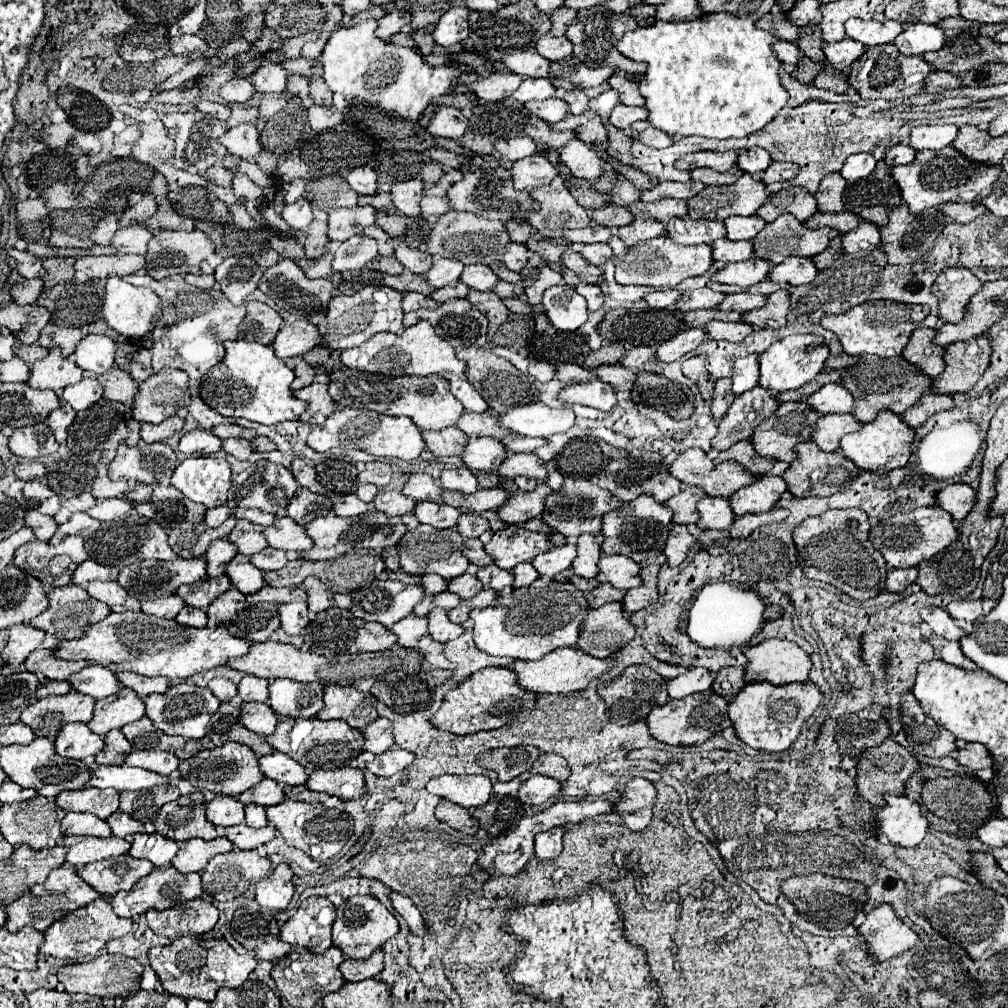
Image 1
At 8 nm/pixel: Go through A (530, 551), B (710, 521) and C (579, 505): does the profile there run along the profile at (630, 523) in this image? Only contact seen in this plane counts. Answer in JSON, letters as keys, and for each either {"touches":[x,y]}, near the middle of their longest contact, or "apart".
{"A":"apart","B":"apart","C":{"touches":[606,514]}}

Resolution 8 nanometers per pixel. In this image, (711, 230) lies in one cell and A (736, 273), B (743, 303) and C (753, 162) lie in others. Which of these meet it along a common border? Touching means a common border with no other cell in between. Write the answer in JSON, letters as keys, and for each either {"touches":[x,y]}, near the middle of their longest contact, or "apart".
{"A":"apart","B":"apart","C":"apart"}

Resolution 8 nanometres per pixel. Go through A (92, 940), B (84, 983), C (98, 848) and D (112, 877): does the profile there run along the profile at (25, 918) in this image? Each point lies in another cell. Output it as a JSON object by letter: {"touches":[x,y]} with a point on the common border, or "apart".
{"A":{"touches":[69,912]},"B":"apart","C":{"touches":[71,864]},"D":{"touches":[87,882]}}

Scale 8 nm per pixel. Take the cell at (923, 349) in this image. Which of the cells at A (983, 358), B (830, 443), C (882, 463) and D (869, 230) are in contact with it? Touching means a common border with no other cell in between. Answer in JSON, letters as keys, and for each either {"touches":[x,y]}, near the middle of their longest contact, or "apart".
{"A":{"touches":[944,363]},"B":"apart","C":"apart","D":"apart"}

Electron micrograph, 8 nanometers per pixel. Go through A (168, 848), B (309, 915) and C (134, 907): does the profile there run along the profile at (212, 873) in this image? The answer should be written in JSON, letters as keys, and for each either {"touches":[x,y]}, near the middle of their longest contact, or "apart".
{"A":"apart","B":"apart","C":{"touches":[201,883]}}

